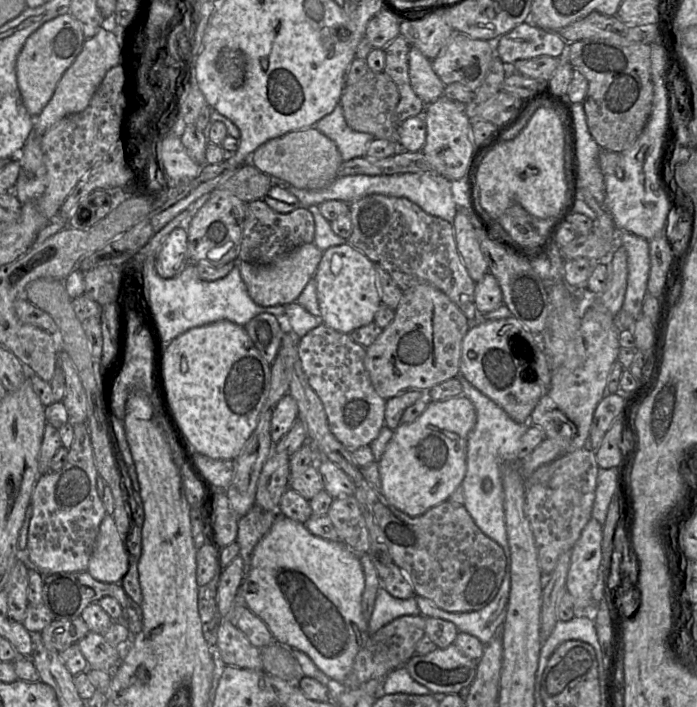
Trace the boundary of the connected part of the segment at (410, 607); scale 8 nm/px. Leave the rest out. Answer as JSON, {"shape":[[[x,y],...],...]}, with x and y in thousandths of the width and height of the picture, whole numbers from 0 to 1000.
{"shape":[[[545,829],[537,854],[537,861],[528,878],[531,897],[578,870],[603,868],[595,843],[584,847],[564,844],[551,829]]]}

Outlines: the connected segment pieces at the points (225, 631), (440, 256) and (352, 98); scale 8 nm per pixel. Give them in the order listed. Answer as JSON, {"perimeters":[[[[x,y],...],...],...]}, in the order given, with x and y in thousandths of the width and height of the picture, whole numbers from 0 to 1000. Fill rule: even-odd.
{"perimeters":[[[[321,877],[314,887],[310,918],[323,942],[376,948],[373,918],[364,915],[330,877]]],[[[548,274],[528,276],[501,289],[499,301],[504,307],[505,330],[498,344],[514,352],[537,373],[554,382],[577,412],[601,402],[620,403],[640,416],[671,453],[683,448],[684,436],[680,417],[683,400],[663,371],[647,315],[611,301],[582,280]]],[[[529,100],[514,116],[495,122],[486,146],[502,181],[512,187],[529,188],[539,197],[570,201],[570,178],[562,171],[562,163],[572,140],[570,120],[557,105],[551,100]]]]}

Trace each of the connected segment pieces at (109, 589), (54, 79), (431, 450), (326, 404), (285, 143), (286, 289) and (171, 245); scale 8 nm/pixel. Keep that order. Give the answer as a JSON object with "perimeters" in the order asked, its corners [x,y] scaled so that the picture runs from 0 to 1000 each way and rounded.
{"perimeters":[[[[125,808],[63,813],[62,854],[70,863],[76,877],[106,877],[113,874],[128,854],[139,851],[148,844],[164,846],[178,863],[179,870],[179,863],[185,856],[185,844],[172,825],[156,826],[142,823]]],[[[100,18],[63,33],[37,57],[23,86],[26,123],[33,146],[46,165],[69,147],[93,100],[118,71],[122,58],[115,31]]],[[[664,557],[633,567],[613,566],[608,583],[595,595],[574,598],[542,653],[547,696],[554,706],[588,730],[605,728],[617,719],[643,707],[666,678],[670,622],[681,598],[681,577]]],[[[465,458],[443,468],[428,487],[435,526],[463,573],[472,607],[502,641],[529,631],[552,603],[554,566],[534,546],[522,518],[524,501],[524,492],[499,472]]],[[[448,178],[380,201],[364,214],[357,229],[389,252],[406,255],[428,267],[453,269],[484,252],[492,226],[481,202]]],[[[440,344],[383,375],[350,369],[341,369],[340,375],[354,413],[367,430],[379,434],[412,431],[426,424],[443,396],[451,392],[462,358],[451,344]]],[[[254,321],[230,349],[224,383],[231,393],[245,395],[263,385],[273,372],[268,327],[264,321]]]]}

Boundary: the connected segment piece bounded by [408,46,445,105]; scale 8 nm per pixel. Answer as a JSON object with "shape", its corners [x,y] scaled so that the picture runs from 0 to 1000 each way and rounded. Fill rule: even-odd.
{"shape":[[[590,65],[587,71],[587,110],[600,137],[615,149],[636,134],[638,120],[624,103],[620,85]]]}

